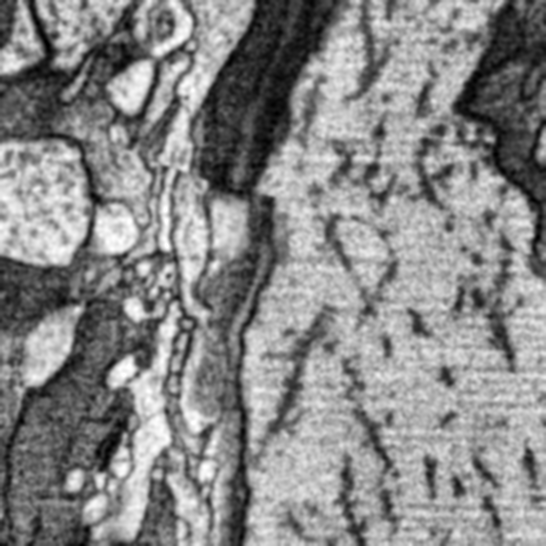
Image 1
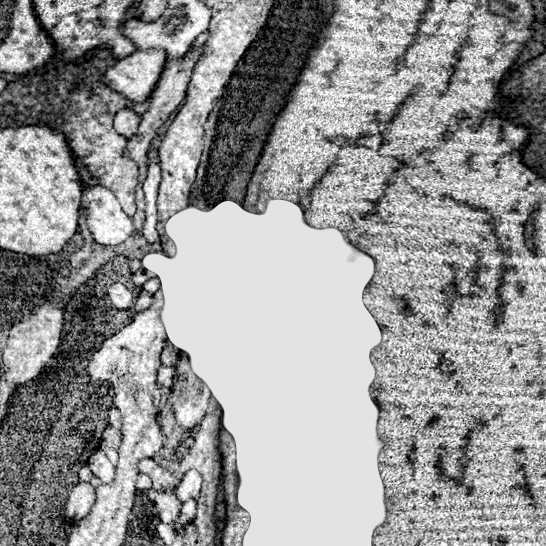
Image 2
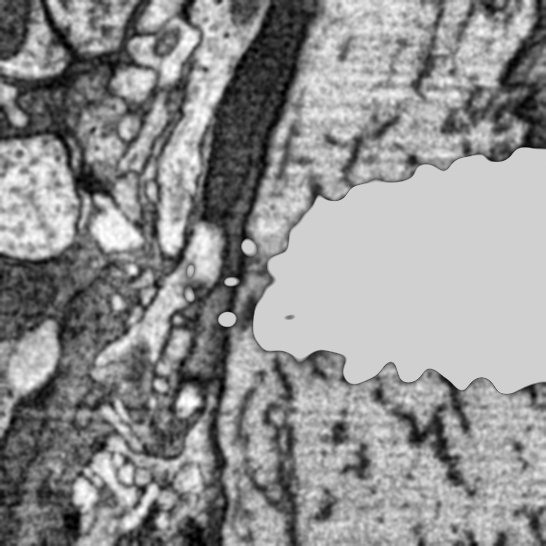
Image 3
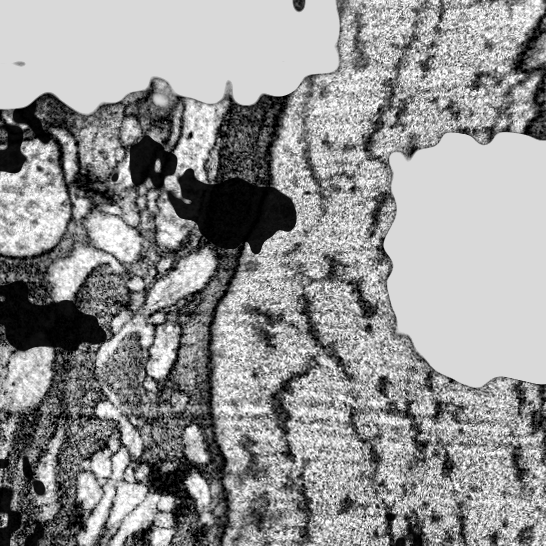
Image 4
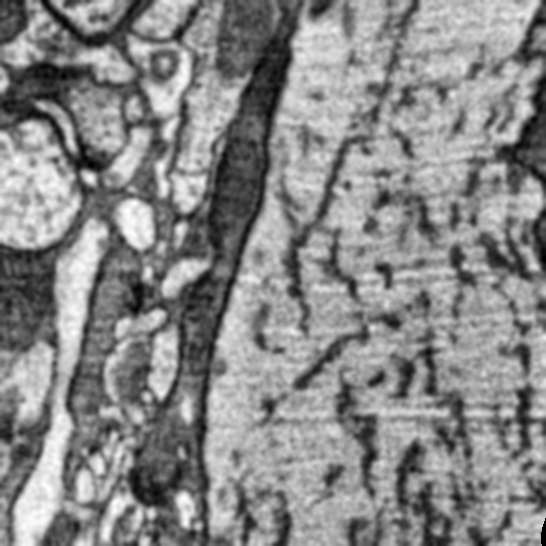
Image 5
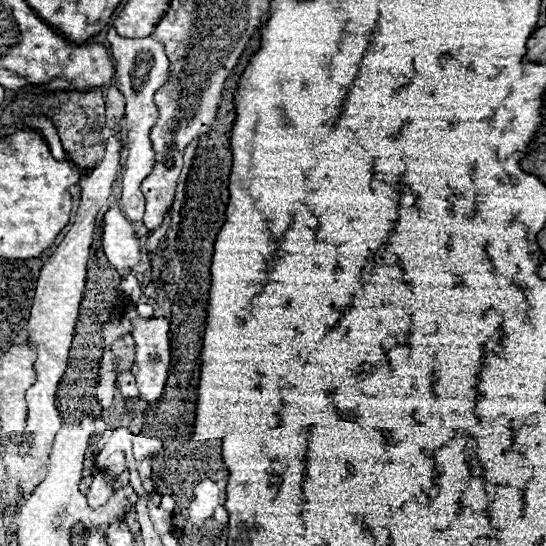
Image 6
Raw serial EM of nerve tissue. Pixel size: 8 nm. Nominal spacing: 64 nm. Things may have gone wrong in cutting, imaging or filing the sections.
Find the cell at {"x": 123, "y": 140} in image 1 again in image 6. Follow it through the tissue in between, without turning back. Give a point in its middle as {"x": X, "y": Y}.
{"x": 116, "y": 104}

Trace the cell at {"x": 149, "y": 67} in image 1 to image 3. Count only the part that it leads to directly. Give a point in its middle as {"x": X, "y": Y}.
{"x": 134, "y": 84}

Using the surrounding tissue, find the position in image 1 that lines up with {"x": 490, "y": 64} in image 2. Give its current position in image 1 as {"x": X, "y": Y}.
{"x": 474, "y": 54}

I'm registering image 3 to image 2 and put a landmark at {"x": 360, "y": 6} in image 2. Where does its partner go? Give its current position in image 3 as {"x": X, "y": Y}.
{"x": 360, "y": 2}

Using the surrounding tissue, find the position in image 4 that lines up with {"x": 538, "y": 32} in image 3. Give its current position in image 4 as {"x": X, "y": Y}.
{"x": 539, "y": 23}

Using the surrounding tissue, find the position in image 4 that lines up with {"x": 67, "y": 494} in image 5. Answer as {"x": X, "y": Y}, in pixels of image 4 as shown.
{"x": 69, "y": 498}

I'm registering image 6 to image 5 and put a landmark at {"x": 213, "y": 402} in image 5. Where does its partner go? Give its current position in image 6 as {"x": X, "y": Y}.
{"x": 207, "y": 392}

